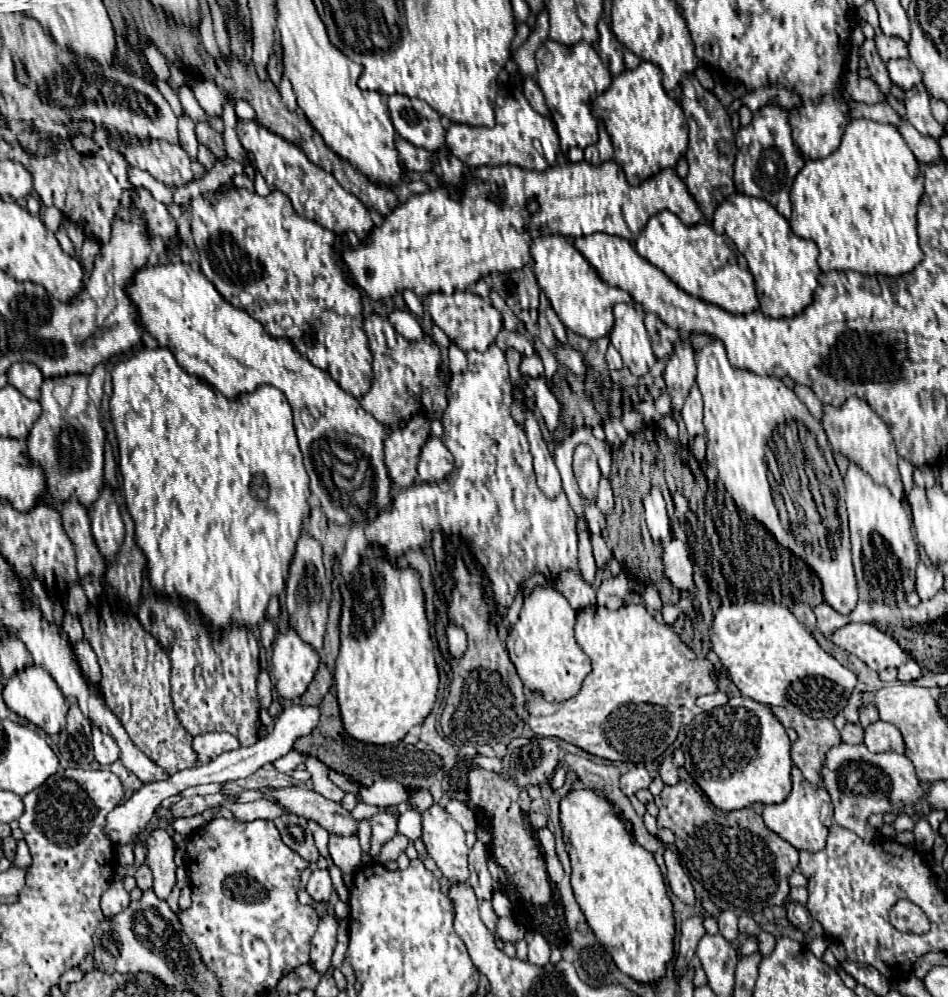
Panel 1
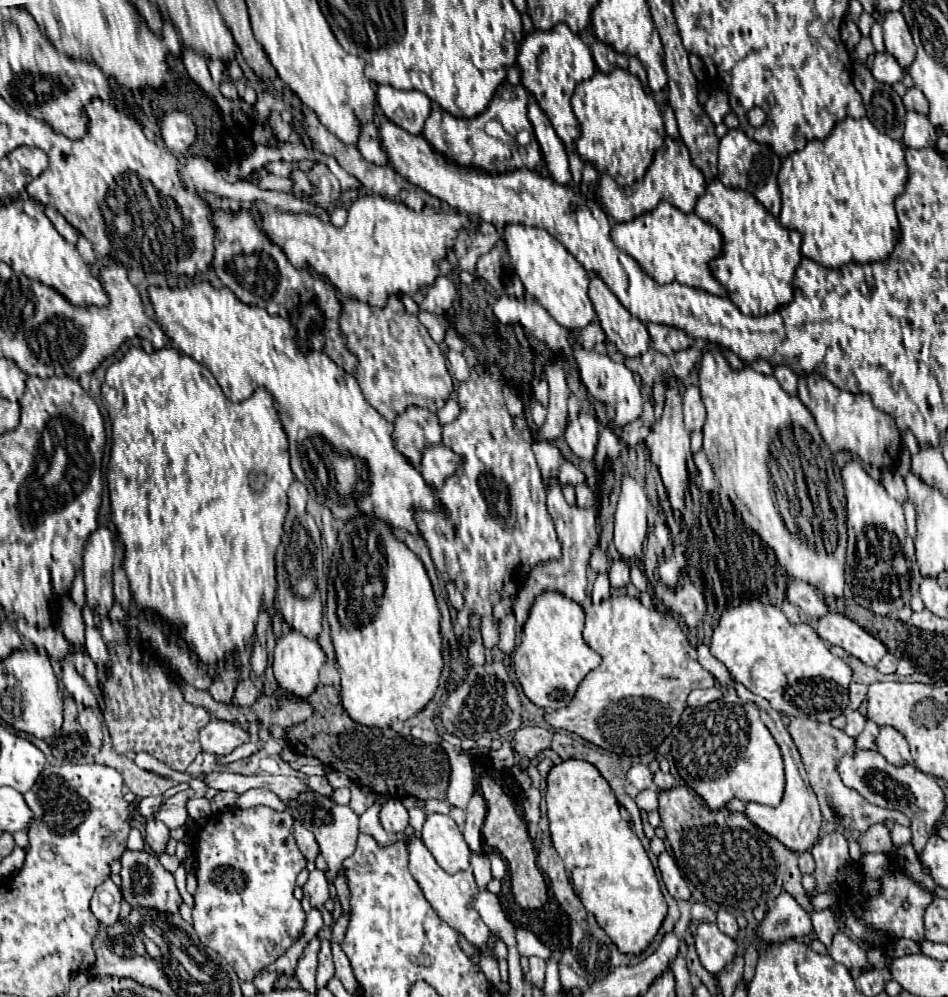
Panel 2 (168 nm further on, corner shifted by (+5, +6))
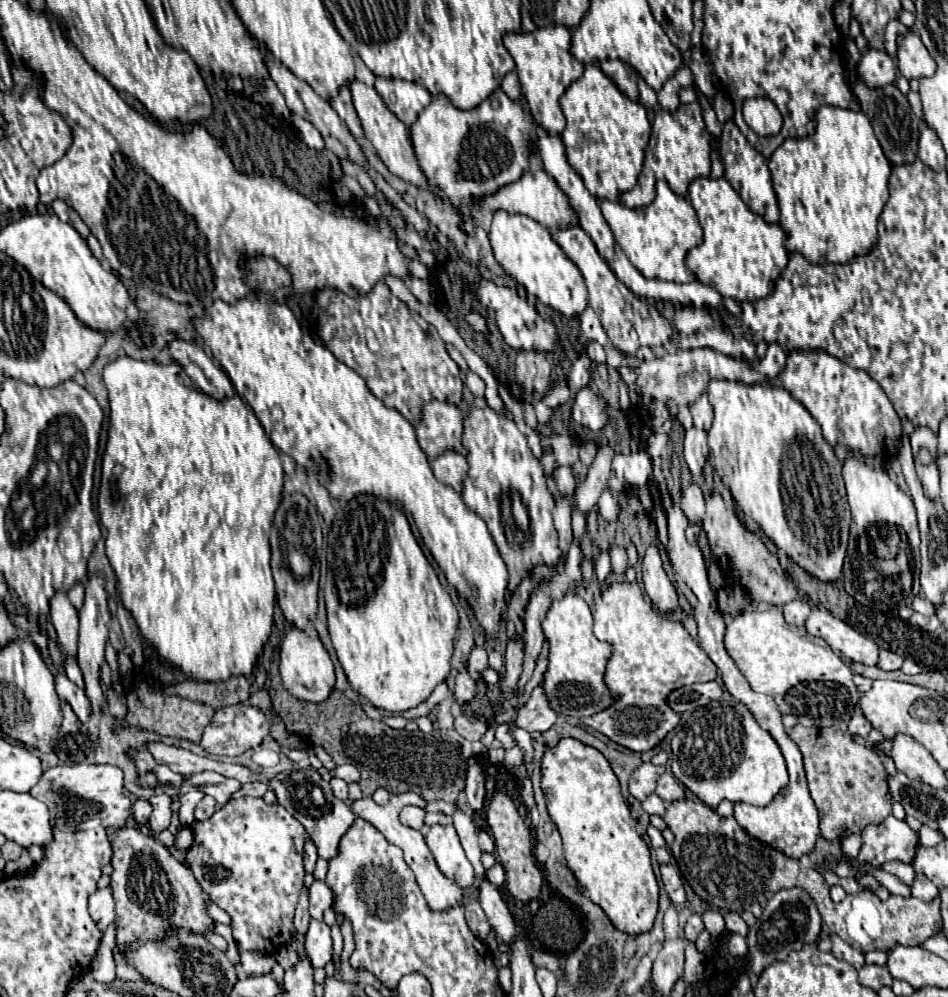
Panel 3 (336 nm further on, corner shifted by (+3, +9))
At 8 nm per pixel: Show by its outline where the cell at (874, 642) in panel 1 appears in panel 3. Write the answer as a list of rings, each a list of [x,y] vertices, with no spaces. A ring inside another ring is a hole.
[[[815,607],[805,621],[805,629],[809,635],[825,639],[827,645],[841,659],[849,659],[863,665],[877,665],[879,647],[875,645],[875,641],[857,633],[853,627],[833,617],[829,611]]]

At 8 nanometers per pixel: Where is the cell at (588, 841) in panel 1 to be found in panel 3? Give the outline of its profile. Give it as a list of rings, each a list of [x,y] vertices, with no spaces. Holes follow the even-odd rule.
[[[563,737],[555,747],[547,747],[541,759],[541,787],[547,797],[547,809],[565,843],[565,863],[583,889],[583,895],[597,903],[611,923],[629,935],[641,935],[653,927],[659,901],[659,885],[651,867],[649,847],[637,835],[629,805],[621,795],[621,785],[609,761],[591,745],[573,737]]]

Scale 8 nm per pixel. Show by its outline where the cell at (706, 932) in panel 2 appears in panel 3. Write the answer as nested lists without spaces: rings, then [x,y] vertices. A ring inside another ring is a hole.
[[[733,933],[733,937],[729,937],[729,953],[731,955],[745,955],[747,953],[747,943],[741,935]]]

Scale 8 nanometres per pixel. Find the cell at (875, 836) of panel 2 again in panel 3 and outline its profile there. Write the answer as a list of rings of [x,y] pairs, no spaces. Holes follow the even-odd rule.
[[[849,835],[841,843],[841,851],[845,857],[855,857],[859,849],[861,849],[861,835]]]

